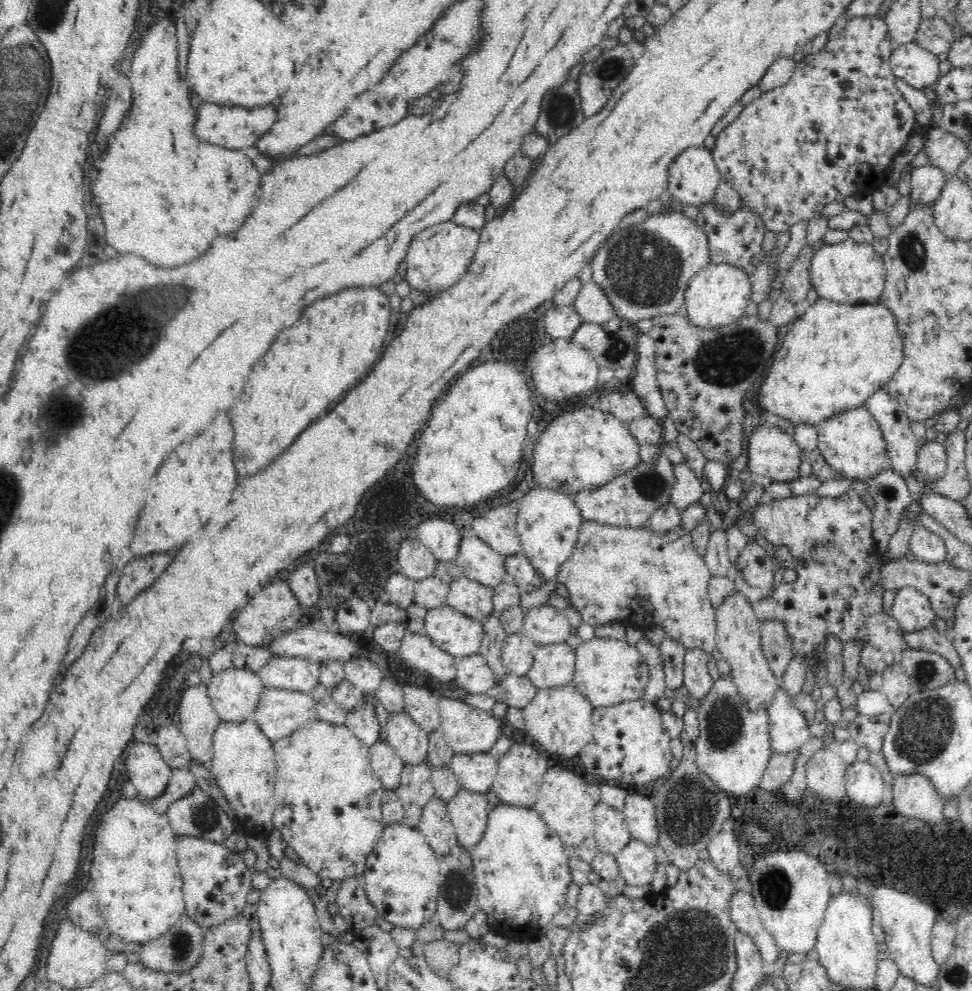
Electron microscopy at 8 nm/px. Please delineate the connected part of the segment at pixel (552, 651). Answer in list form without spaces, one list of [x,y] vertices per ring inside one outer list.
[[[567,643],[536,645],[533,663],[525,676],[538,689],[572,684],[575,673],[575,650]]]

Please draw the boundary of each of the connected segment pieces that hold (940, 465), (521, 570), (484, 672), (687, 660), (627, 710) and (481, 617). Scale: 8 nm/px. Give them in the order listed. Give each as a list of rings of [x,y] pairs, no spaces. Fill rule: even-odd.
[[[922,440],[917,450],[917,470],[934,481],[944,477],[947,472],[946,447],[935,440]]]
[[[523,552],[505,557],[505,572],[509,582],[518,585],[522,592],[534,591],[544,583]]]
[[[469,654],[455,659],[457,680],[467,693],[482,694],[494,687],[494,674],[480,654]]]
[[[699,648],[688,649],[684,656],[683,684],[688,689],[688,696],[696,701],[708,694],[714,682],[708,673],[709,656],[709,653]]]
[[[643,697],[612,706],[594,707],[591,718],[593,738],[577,755],[591,779],[610,785],[622,782],[622,786],[635,786],[669,774],[673,759],[671,736],[664,730],[662,713],[653,701]]]
[[[461,575],[447,583],[446,604],[483,624],[493,611],[493,588]]]

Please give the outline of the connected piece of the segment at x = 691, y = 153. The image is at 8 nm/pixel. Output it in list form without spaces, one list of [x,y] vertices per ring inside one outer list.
[[[703,144],[683,150],[668,166],[668,192],[684,205],[713,201],[720,180],[712,151]]]

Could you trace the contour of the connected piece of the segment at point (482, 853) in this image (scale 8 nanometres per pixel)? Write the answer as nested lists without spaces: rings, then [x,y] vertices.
[[[497,802],[494,810],[489,812],[482,841],[469,853],[472,861],[470,873],[478,889],[477,908],[486,914],[494,931],[510,939],[541,934],[551,925],[558,910],[566,906],[566,892],[573,882],[568,863],[571,851],[556,834],[550,834],[550,828],[536,810]]]

